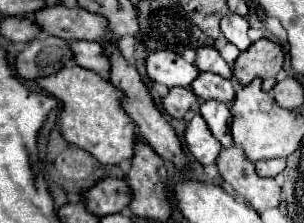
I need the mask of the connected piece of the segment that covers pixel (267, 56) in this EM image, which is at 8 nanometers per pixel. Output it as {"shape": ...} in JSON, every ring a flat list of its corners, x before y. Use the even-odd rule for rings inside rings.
{"shape":[[260,38,246,52,238,56,234,64,234,78,246,86,260,76,264,80,262,88,270,90,276,84,274,76,282,70,282,64,284,64,282,46,268,38],[274,56,276,56,276,64,274,64]]}

